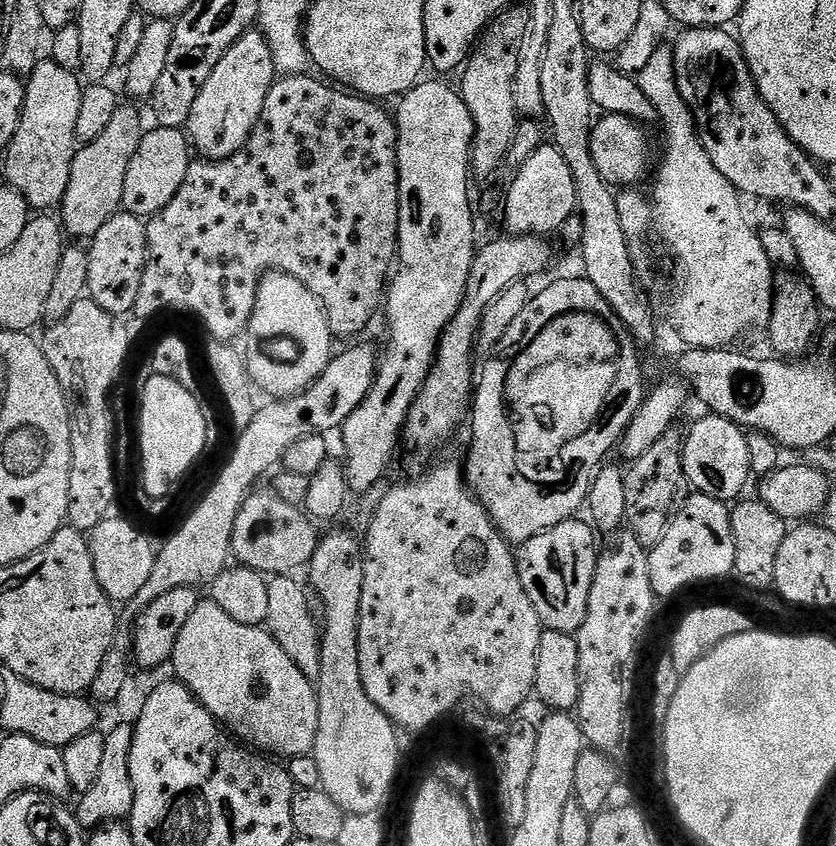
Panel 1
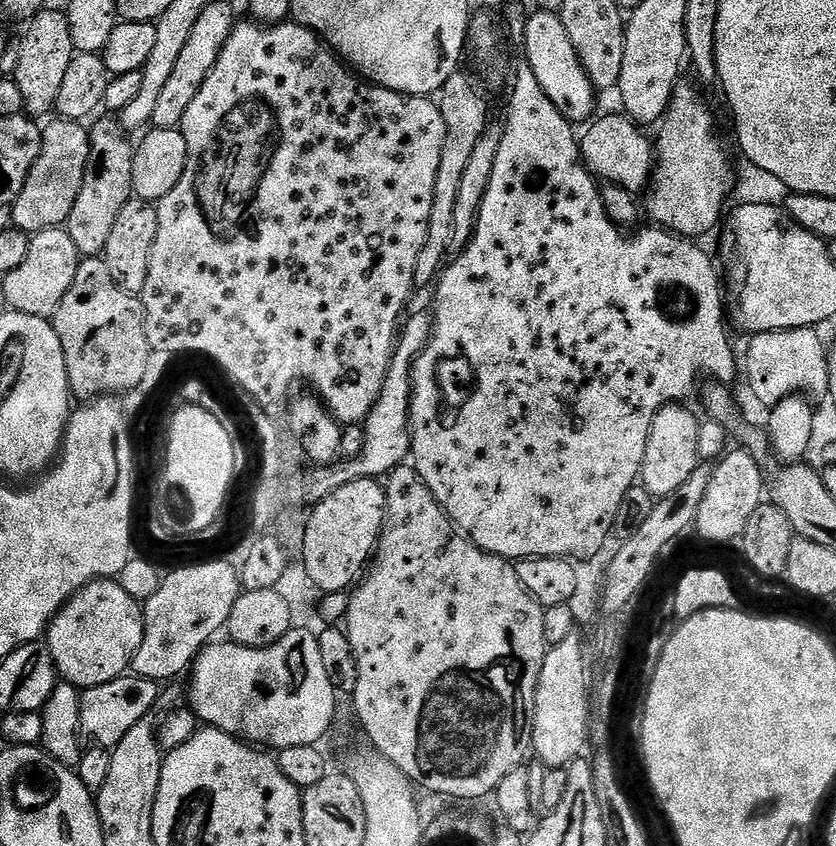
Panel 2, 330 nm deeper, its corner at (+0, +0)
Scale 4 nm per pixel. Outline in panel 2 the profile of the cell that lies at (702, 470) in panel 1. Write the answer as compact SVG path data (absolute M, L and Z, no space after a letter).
M667 404L654 418L654 426L650 430L650 442L646 442L646 458L640 467L642 487L653 498L663 498L670 495L701 463L698 454L698 434L701 421L690 409L680 404Z

